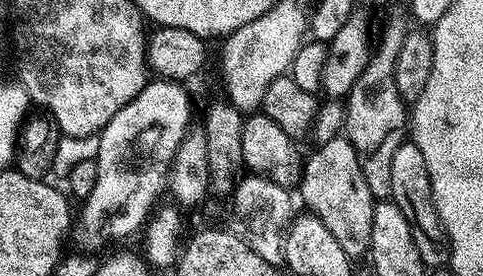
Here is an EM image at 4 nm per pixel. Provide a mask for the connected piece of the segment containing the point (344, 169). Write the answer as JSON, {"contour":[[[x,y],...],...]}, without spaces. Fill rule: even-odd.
{"contour":[[[342,135],[327,143],[316,146],[314,153],[304,158],[301,170],[299,192],[305,200],[304,208],[318,217],[335,235],[339,247],[347,251],[350,259],[364,258],[371,247],[371,219],[375,199],[371,195],[371,187],[367,187],[367,179],[363,179],[363,167],[359,167],[359,159],[355,155],[355,147],[351,147],[349,138]]]}

